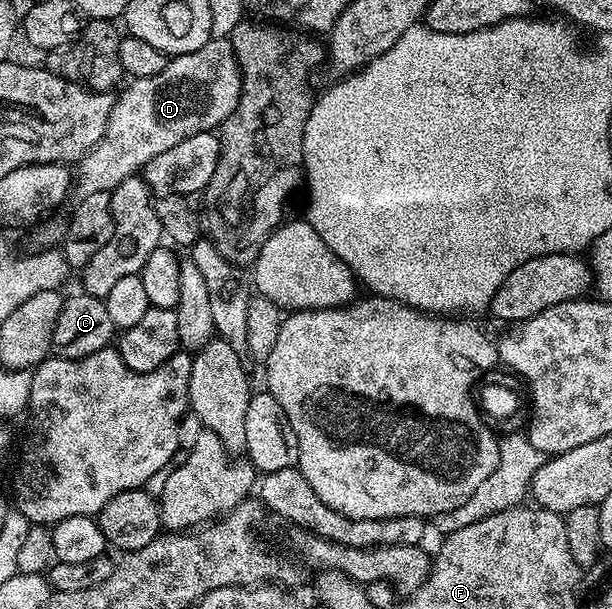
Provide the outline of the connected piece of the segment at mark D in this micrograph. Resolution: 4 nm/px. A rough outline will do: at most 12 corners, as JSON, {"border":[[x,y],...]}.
{"border":[[230,38],[128,81],[78,163],[115,190],[173,144],[222,126],[243,73]]}

